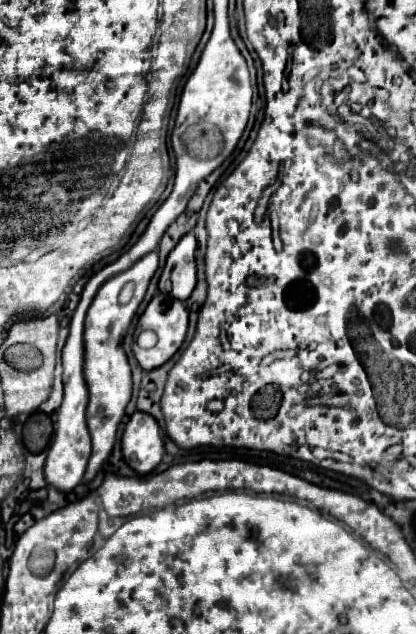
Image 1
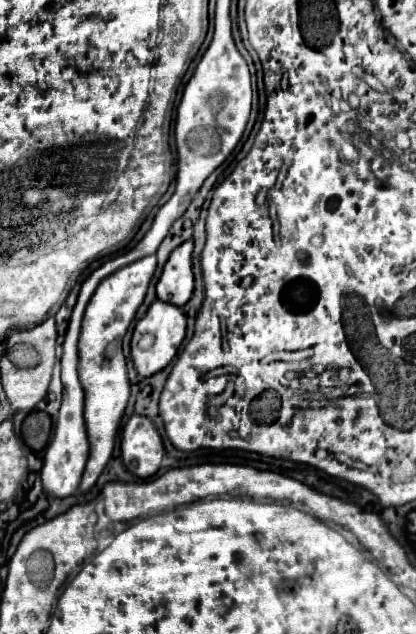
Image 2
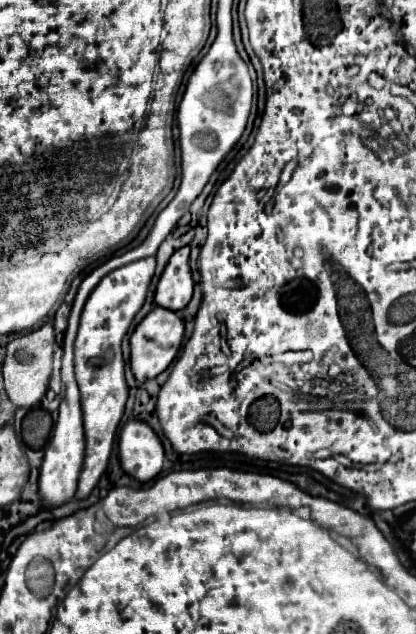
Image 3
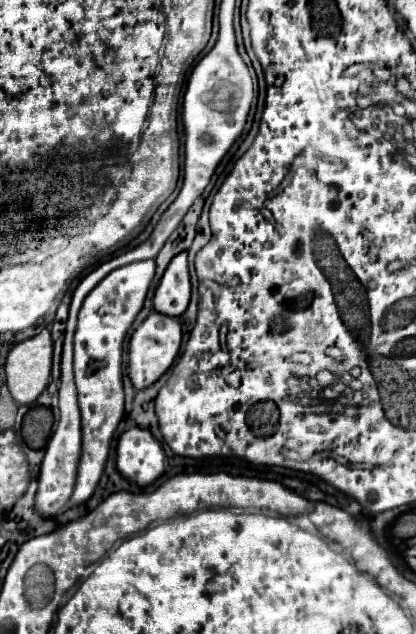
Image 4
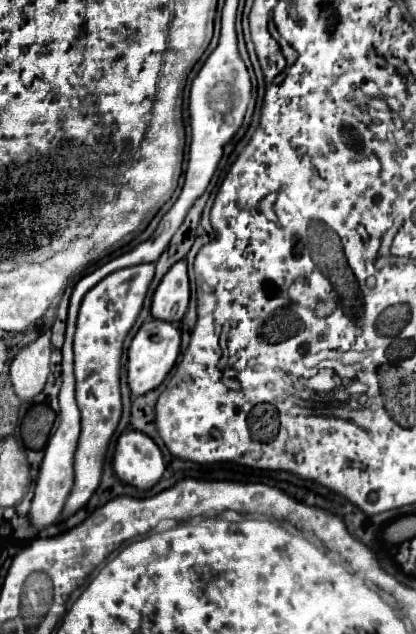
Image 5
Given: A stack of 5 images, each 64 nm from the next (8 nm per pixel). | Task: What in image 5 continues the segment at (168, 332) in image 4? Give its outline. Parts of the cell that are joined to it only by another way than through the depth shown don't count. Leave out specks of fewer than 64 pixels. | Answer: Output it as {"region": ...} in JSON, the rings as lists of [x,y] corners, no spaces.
{"region":[[[156,318],[144,322],[128,348],[128,386],[132,394],[140,396],[154,390],[158,384],[162,384],[162,380],[172,370],[178,352],[180,352],[180,330],[176,324],[162,322]]]}

